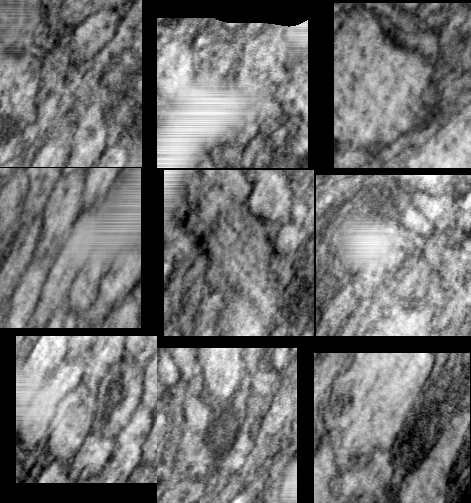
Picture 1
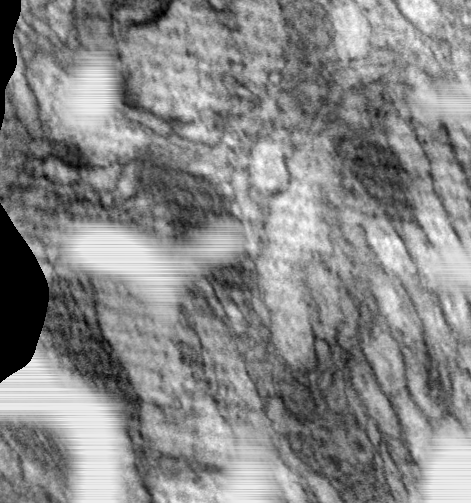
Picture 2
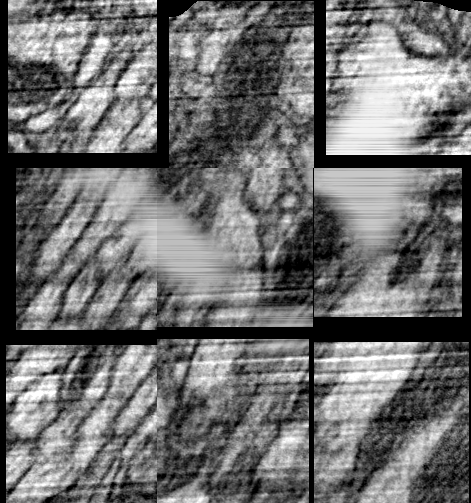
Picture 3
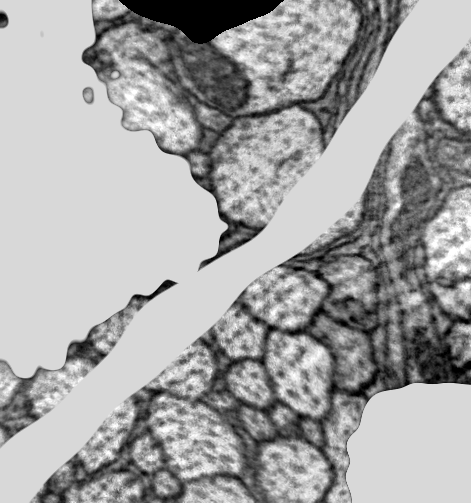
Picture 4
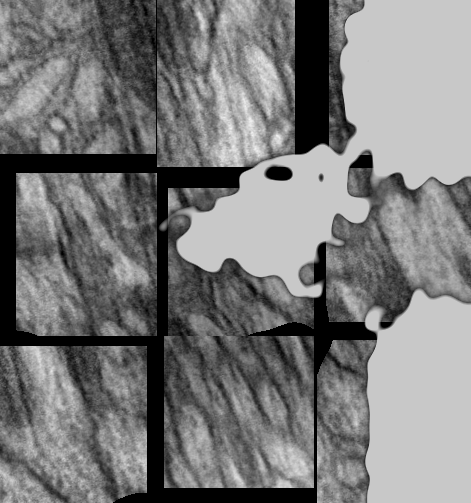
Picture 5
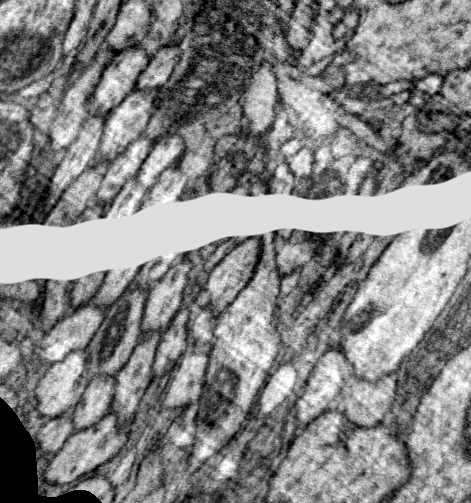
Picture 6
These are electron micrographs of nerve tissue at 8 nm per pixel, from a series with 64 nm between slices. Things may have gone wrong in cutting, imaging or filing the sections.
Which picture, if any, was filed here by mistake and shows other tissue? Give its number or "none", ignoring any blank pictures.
4

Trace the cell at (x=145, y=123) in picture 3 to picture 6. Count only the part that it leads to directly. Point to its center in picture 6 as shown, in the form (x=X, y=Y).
(x=159, y=66)

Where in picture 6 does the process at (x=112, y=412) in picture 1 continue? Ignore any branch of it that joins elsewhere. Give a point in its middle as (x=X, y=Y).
(x=108, y=351)

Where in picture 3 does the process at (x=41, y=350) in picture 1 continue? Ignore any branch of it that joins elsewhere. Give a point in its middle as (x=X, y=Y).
(x=41, y=313)

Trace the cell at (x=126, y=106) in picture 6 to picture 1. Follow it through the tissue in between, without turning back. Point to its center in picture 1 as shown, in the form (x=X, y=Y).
(x=69, y=263)

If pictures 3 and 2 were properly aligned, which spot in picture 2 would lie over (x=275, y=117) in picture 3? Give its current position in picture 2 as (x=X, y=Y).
(x=282, y=91)

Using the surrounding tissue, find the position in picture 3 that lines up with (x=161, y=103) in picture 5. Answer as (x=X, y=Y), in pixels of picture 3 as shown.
(x=298, y=350)

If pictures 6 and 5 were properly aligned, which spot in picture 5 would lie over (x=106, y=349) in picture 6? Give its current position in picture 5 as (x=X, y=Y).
(x=246, y=466)

